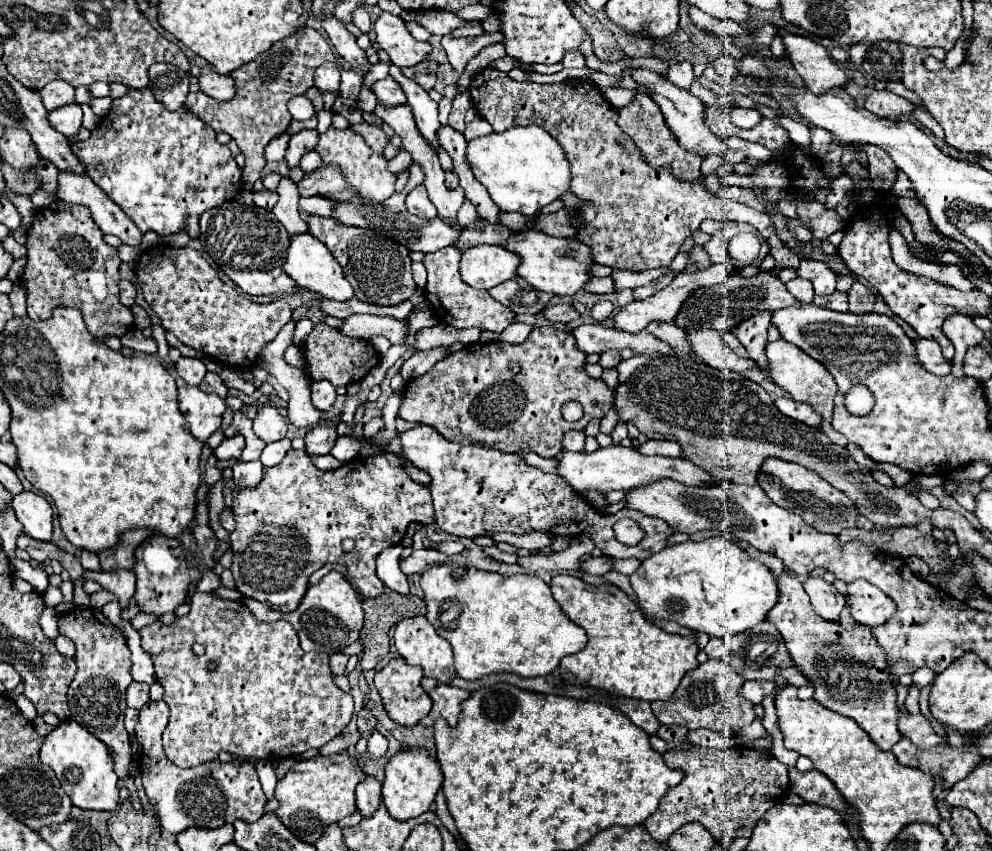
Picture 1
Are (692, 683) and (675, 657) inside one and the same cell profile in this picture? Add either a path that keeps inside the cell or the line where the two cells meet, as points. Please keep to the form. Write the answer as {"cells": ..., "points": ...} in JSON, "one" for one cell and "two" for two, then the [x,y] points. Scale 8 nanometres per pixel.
{"cells":"two","points":[[651,704],[659,702],[659,700],[665,701],[670,699],[676,692],[676,689],[678,689],[684,675],[693,671],[701,664]]}

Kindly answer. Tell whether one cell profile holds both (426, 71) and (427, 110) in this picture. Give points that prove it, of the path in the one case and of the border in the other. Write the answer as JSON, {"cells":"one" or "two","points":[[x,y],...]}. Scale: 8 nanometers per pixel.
{"cells":"two","points":[[402,68],[402,73],[404,73],[406,77],[415,79],[415,82],[418,82],[428,92]]}

